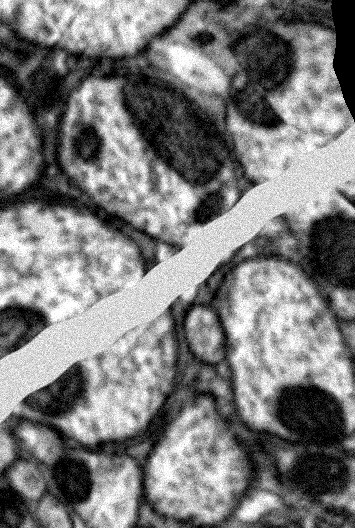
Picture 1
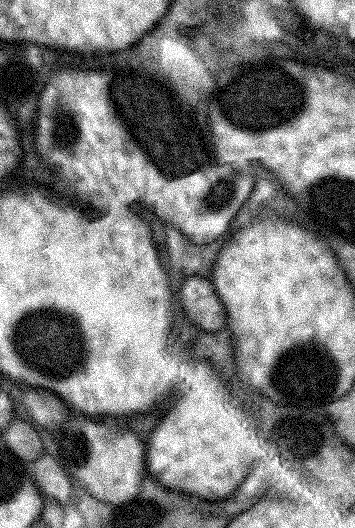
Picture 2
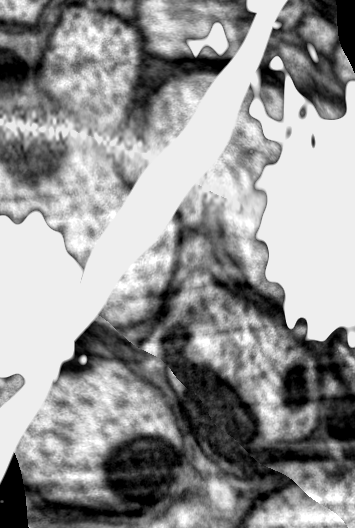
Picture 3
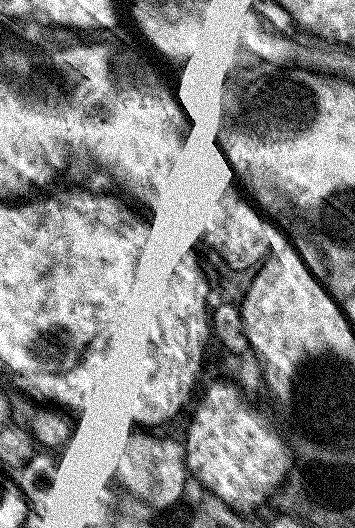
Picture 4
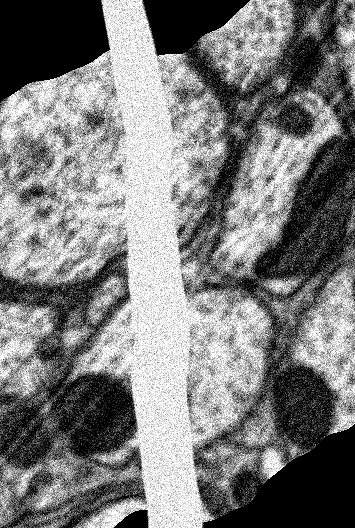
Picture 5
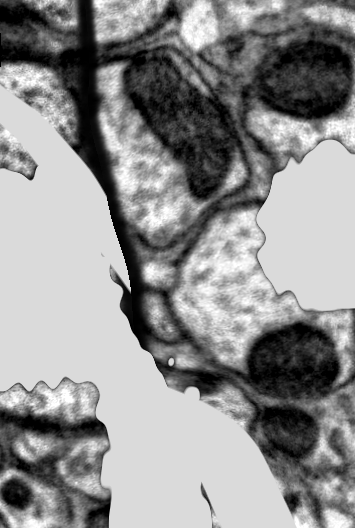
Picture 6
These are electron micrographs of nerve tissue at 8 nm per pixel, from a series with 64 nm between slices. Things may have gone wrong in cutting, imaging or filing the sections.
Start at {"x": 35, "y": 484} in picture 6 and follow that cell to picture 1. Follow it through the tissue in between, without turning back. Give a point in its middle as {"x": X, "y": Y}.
{"x": 51, "y": 513}

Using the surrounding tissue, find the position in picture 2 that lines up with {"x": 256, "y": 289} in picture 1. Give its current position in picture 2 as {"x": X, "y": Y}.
{"x": 256, "y": 258}

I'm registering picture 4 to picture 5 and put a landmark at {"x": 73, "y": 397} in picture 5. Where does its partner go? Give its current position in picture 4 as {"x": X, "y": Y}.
{"x": 307, "y": 408}

